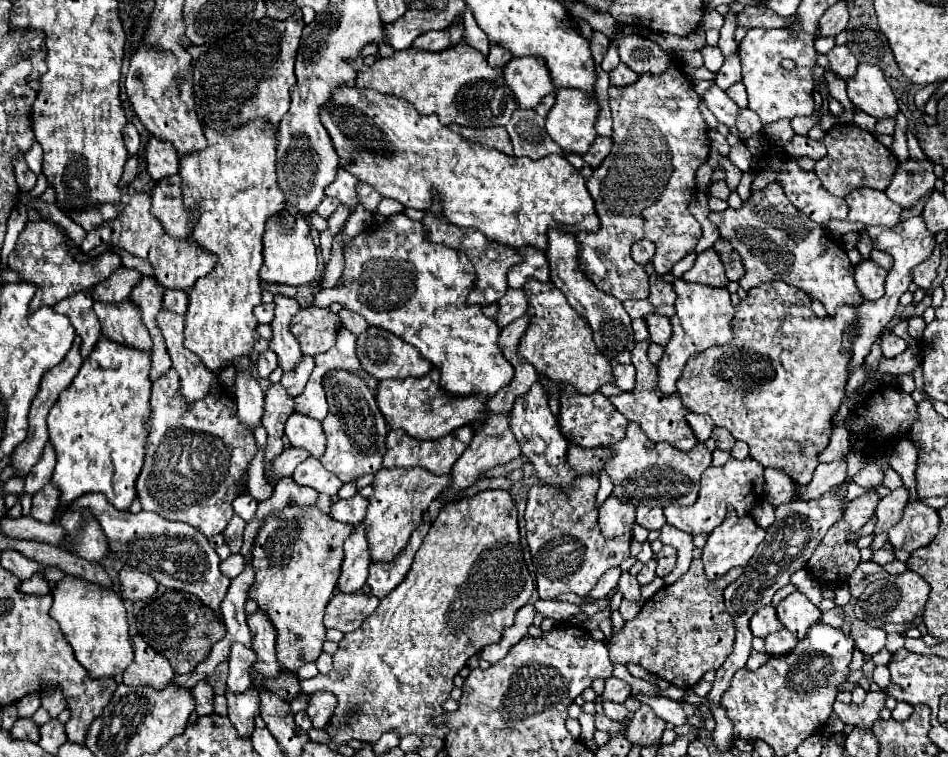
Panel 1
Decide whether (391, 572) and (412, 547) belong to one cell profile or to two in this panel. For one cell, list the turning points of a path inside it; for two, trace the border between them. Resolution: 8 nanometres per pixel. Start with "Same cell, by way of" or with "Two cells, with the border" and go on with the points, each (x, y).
Same cell, by way of (405, 564)

